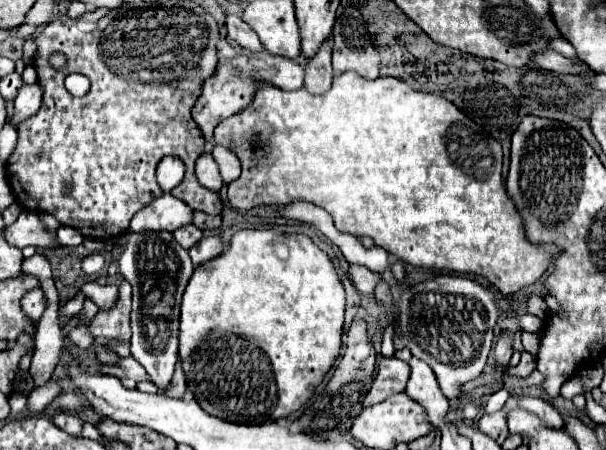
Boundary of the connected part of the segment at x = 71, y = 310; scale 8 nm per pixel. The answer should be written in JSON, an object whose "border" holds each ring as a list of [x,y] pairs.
{"border":[[[79,291],[79,293],[63,307],[63,315],[65,315],[65,317],[73,317],[75,313],[79,313],[81,307],[83,307],[83,303],[85,303],[85,299],[87,299],[87,295],[85,295],[83,291]]]}

